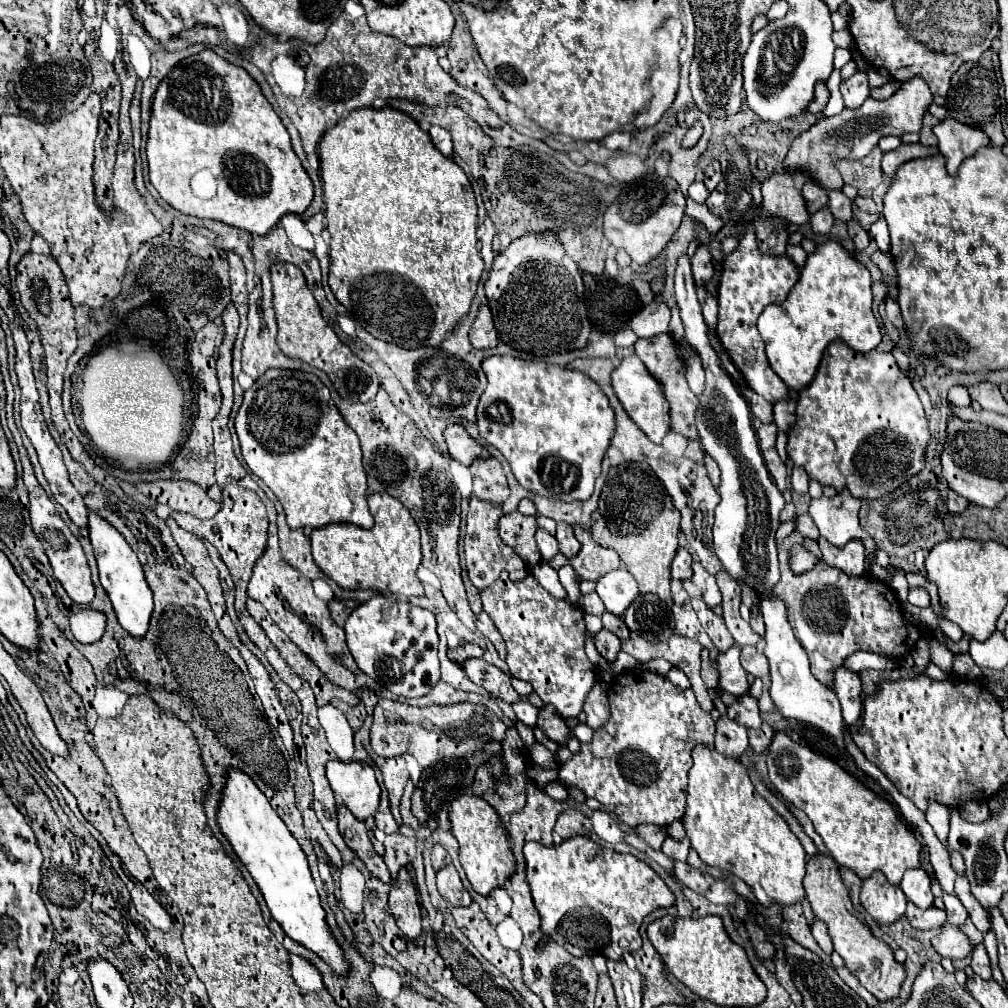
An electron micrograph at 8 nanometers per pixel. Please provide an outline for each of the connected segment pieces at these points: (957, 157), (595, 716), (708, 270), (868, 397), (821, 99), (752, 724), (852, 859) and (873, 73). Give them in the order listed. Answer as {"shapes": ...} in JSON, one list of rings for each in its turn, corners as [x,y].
{"shapes":[[[[945,118],[943,122],[939,122],[933,132],[939,140],[937,148],[947,160],[947,172],[953,176],[957,174],[957,168],[965,158],[973,156],[981,146],[989,144],[985,132],[959,124],[953,118]]],[[[595,684],[585,700],[585,706],[583,706],[583,712],[587,714],[587,724],[597,730],[601,726],[605,726],[605,722],[609,720],[611,712],[609,712],[609,700],[607,700],[607,694],[605,690]]],[[[699,246],[695,256],[691,258],[691,266],[693,266],[693,278],[695,278],[695,284],[705,284],[707,278],[713,276],[713,262],[711,262],[711,252],[707,246]]],[[[835,340],[825,350],[813,382],[799,392],[797,424],[789,432],[787,454],[793,464],[803,466],[809,478],[835,490],[847,488],[855,498],[881,498],[915,476],[925,466],[925,446],[929,442],[929,426],[911,384],[891,352],[855,352],[843,340]]],[[[817,82],[817,84],[815,84],[813,102],[807,104],[807,110],[813,112],[813,114],[815,114],[815,112],[821,112],[821,110],[825,108],[827,100],[829,100],[829,88],[827,88],[827,84],[825,84],[825,82]]],[[[749,694],[737,698],[733,704],[729,704],[729,706],[727,706],[727,716],[729,716],[731,720],[735,720],[737,724],[747,726],[747,728],[759,728],[759,726],[761,726],[757,700],[751,698]]],[[[777,732],[767,752],[767,766],[775,788],[809,816],[815,832],[823,838],[839,866],[851,868],[861,880],[869,878],[875,870],[883,870],[891,884],[899,884],[905,870],[919,866],[921,844],[892,804],[867,790],[833,760]]],[[[871,68],[869,72],[867,72],[867,76],[869,76],[869,88],[873,90],[873,88],[881,88],[883,84],[887,84],[889,80],[891,80],[891,76],[883,70],[883,68]]]]}

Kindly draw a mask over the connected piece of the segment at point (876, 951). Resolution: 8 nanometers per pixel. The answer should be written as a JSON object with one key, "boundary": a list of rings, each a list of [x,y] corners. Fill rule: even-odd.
{"boundary":[[[823,854],[809,858],[803,886],[807,892],[807,900],[811,902],[813,914],[829,926],[829,934],[831,934],[837,954],[845,960],[845,966],[851,970],[853,976],[857,976],[861,986],[867,988],[879,1002],[897,998],[901,984],[907,976],[907,970],[905,970],[905,966],[901,966],[895,960],[893,950],[883,940],[879,940],[871,934],[869,926],[865,924],[865,918],[859,912],[855,912],[855,908],[849,900],[847,888],[841,882],[835,860],[829,856],[823,856]]]}

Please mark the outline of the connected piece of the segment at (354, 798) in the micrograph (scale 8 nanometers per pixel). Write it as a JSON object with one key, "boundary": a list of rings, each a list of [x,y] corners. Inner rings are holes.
{"boundary":[[[331,760],[327,764],[327,780],[353,816],[365,820],[377,812],[381,790],[369,764]]]}

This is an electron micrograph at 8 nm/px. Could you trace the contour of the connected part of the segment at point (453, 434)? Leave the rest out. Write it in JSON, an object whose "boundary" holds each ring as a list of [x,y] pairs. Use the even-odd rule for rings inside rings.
{"boundary":[[[453,424],[445,430],[445,440],[447,440],[447,446],[449,446],[449,454],[453,460],[469,466],[473,460],[477,458],[485,458],[489,456],[487,448],[481,446],[477,440],[473,440],[467,430],[461,426],[461,424]]]}

